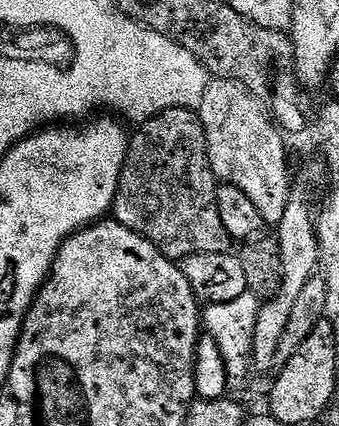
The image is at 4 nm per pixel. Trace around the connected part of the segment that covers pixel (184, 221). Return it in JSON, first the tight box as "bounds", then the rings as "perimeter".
{"bounds":[112,108,235,260],"perimeter":[[[183,108],[163,111],[134,130],[119,176],[112,217],[174,260],[199,252],[230,253],[235,243],[223,228],[223,220],[219,220],[219,180],[211,168],[200,113]]]}

